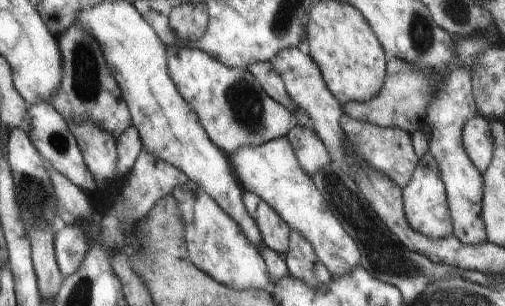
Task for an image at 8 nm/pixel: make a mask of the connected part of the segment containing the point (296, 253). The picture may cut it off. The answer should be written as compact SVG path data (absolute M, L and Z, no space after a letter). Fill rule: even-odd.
M291 230L289 250L283 254L287 260L289 274L305 280L311 286L321 286L331 280L331 272L319 262L311 242L297 230Z

